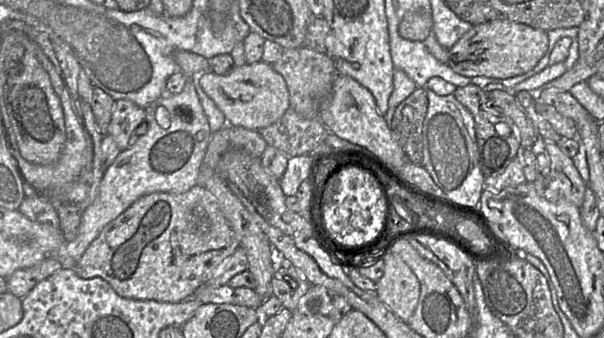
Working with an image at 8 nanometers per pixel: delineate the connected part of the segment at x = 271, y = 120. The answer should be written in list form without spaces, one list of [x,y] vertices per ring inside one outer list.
[[[262,61],[240,67],[233,66],[224,75],[207,72],[191,77],[194,84],[199,84],[224,114],[227,125],[258,131],[274,124],[290,108],[285,80],[271,65]]]

